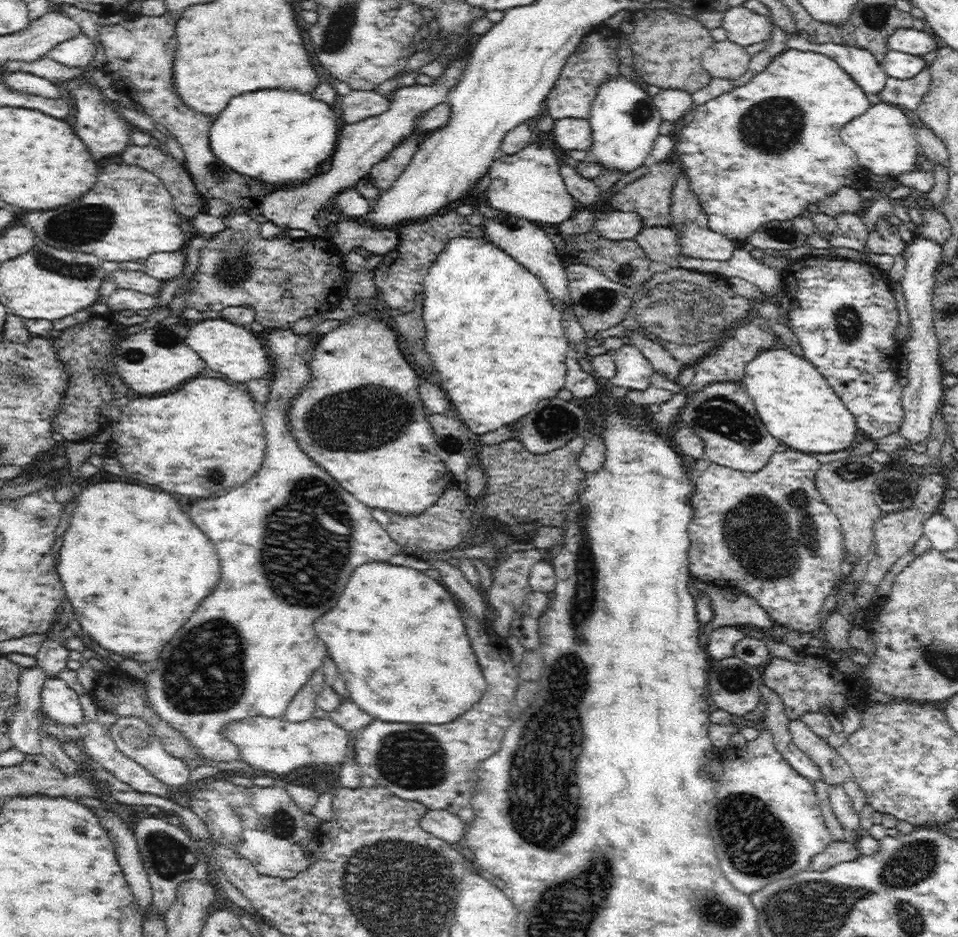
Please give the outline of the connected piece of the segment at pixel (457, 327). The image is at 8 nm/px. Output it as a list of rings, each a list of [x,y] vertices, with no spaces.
[[[457,236],[451,238],[438,254],[434,264],[428,269],[423,278],[423,320],[425,325],[426,352],[430,354],[434,368],[442,376],[442,388],[448,392],[452,404],[456,406],[456,416],[463,420],[463,423],[473,433],[481,434],[490,432],[502,425],[519,425],[519,420],[534,410],[536,404],[542,398],[551,399],[555,397],[562,388],[565,388],[567,373],[567,354],[570,350],[570,343],[564,331],[563,316],[555,309],[551,301],[552,296],[548,289],[540,282],[534,273],[528,271],[524,265],[512,258],[507,252],[500,249],[488,238]]]

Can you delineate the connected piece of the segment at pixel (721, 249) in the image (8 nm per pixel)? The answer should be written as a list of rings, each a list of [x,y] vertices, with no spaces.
[[[688,224],[678,230],[682,254],[686,257],[708,260],[730,260],[735,246],[732,241],[708,226]]]

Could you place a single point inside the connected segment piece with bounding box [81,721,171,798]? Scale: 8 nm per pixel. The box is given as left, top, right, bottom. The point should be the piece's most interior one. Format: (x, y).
(97, 743)

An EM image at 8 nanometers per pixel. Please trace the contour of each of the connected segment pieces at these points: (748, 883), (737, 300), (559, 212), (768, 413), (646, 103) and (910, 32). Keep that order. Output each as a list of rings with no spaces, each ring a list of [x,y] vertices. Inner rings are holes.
[[[760,727],[760,734],[754,740],[748,740],[742,748],[728,746],[722,777],[715,784],[718,784],[718,796],[716,806],[708,816],[708,826],[716,842],[720,868],[736,890],[754,894],[772,880],[808,870],[812,858],[833,841],[811,780],[792,768],[776,750],[770,731],[764,728]]]
[[[678,266],[671,267],[665,272],[654,273],[649,281],[638,287],[631,302],[631,309],[634,312],[630,312],[628,318],[634,316],[636,328],[642,328],[646,338],[663,346],[685,367],[694,366],[700,359],[712,354],[716,348],[720,348],[732,330],[748,320],[750,308],[752,308],[750,299],[734,292],[726,276]]]
[[[536,139],[520,152],[511,155],[499,153],[489,168],[492,182],[485,194],[489,204],[502,213],[526,218],[539,225],[558,226],[569,219],[576,208],[574,197],[560,175],[560,167],[554,149]]]
[[[789,349],[762,350],[746,364],[742,379],[746,392],[754,398],[766,430],[776,440],[808,453],[826,454],[850,449],[859,429],[854,415],[836,398],[833,388],[826,384],[809,360],[804,360],[804,356],[796,356]]]
[[[621,75],[616,79],[609,79],[599,86],[597,96],[591,104],[589,123],[592,144],[588,150],[589,158],[601,164],[604,172],[634,172],[648,162],[662,122],[645,85],[635,84]]]
[[[899,28],[886,41],[888,51],[897,51],[903,54],[923,57],[924,54],[937,50],[936,39],[922,30]]]

